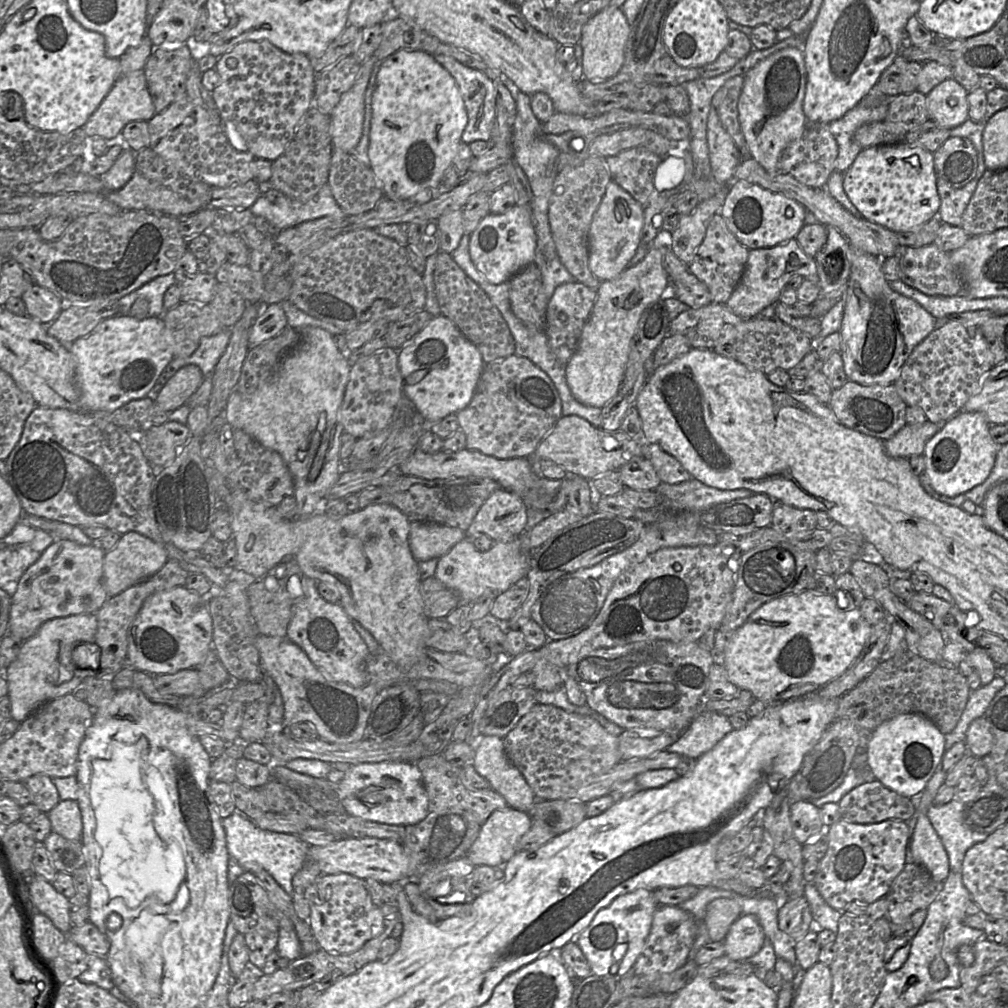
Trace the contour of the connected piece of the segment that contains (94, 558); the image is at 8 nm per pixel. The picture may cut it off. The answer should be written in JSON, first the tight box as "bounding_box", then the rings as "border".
{"bounding_box":[8,539,109,641],"border":[[[56,539],[20,578],[12,596],[8,634],[25,641],[47,620],[85,613],[96,614],[109,598],[102,581],[104,555],[105,551],[96,543],[80,545],[70,540]]]}

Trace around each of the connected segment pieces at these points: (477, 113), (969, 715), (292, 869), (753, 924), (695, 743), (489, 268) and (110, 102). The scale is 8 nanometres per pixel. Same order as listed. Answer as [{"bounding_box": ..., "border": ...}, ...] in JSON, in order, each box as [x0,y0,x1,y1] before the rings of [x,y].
[{"bounding_box":[434,54,496,141],"border":[[[435,54],[434,59],[454,78],[462,96],[468,116],[461,141],[489,141],[495,118],[496,88],[494,81],[483,72],[468,67],[445,54]]]},{"bounding_box":[945,676,1007,750],"border":[[[996,676],[991,682],[980,686],[976,690],[970,690],[970,694],[963,710],[963,713],[956,727],[945,735],[945,750],[949,750],[952,745],[959,741],[965,741],[965,736],[970,723],[984,715],[991,700],[1007,683],[1002,676]]]},{"bounding_box":[222,811,310,898],"border":[[[239,811],[224,818],[222,823],[230,857],[235,858],[246,871],[256,873],[265,869],[293,898],[292,880],[308,859],[310,845],[296,834],[263,830]]]},{"bounding_box":[723,915,766,961],"border":[[[741,915],[730,927],[723,943],[725,956],[732,961],[746,961],[757,954],[766,941],[764,931],[754,915]]]},{"bounding_box":[665,709,732,760],"border":[[[703,709],[678,740],[665,751],[680,754],[687,760],[696,760],[715,747],[732,730],[729,717]]]},{"bounding_box":[470,206,536,285],"border":[[[514,206],[503,214],[489,214],[471,234],[470,257],[476,269],[493,285],[509,282],[529,264],[534,264],[536,232],[532,216],[522,207]]]},{"bounding_box":[81,69,156,139],"border":[[[144,69],[135,70],[119,77],[98,108],[81,128],[88,136],[101,136],[114,139],[122,133],[124,126],[130,121],[149,121],[156,113],[147,85]]]}]

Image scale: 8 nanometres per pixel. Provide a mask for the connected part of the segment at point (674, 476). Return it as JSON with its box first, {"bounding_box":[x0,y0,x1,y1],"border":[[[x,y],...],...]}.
{"bounding_box":[643,442,692,485],"border":[[[644,442],[643,457],[651,462],[663,484],[676,485],[692,479],[681,463],[657,444]]]}

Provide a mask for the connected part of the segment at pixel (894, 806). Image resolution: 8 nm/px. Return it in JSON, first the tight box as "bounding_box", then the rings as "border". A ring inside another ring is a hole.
{"bounding_box":[838,779,916,824],"border":[[[876,779],[854,788],[838,804],[841,819],[858,824],[875,824],[886,820],[902,820],[907,822],[916,811],[910,798],[901,796],[888,789]]]}

